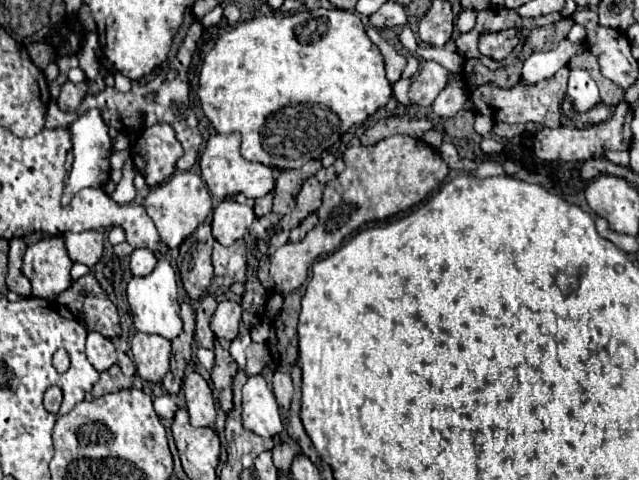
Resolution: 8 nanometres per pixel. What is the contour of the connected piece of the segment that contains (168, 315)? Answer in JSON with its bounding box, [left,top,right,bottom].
[126,257,182,339]

